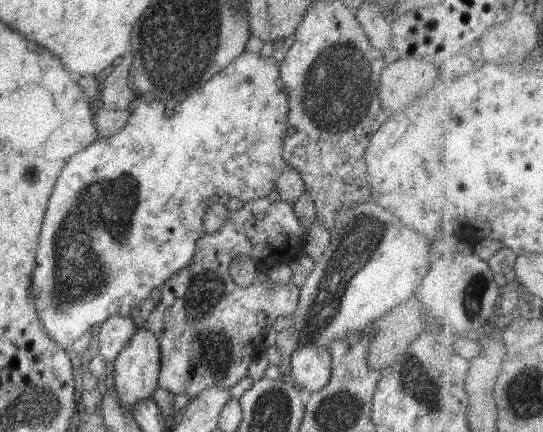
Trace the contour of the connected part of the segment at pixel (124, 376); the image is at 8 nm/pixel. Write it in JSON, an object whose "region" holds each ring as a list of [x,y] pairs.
{"region":[[[136,328],[131,341],[126,345],[125,349],[122,349],[122,352],[114,361],[116,375],[114,391],[116,392],[116,397],[120,399],[120,405],[124,405],[124,409],[133,412],[134,405],[138,401],[153,399],[152,395],[159,387],[160,367],[160,347],[156,337],[154,337],[152,331],[148,331],[146,328]]]}

